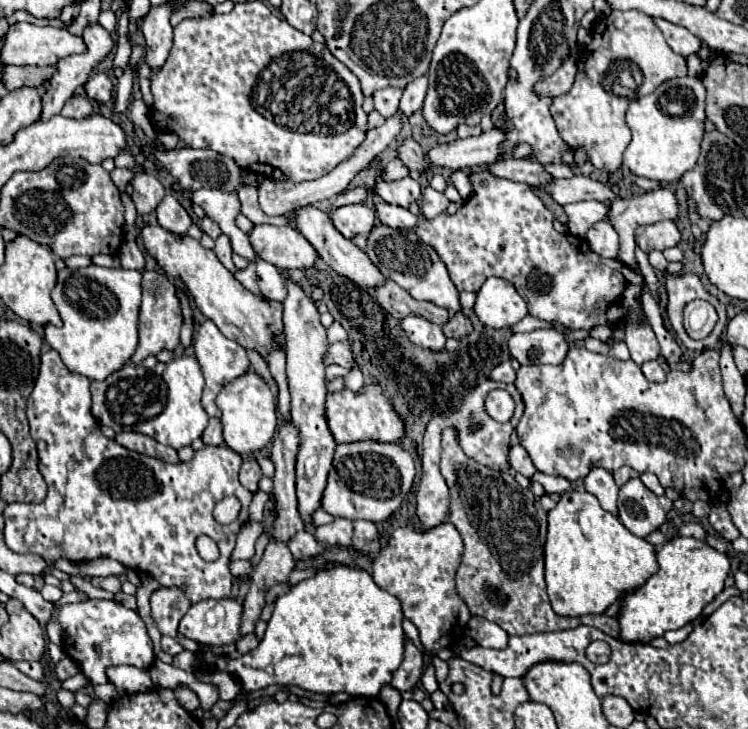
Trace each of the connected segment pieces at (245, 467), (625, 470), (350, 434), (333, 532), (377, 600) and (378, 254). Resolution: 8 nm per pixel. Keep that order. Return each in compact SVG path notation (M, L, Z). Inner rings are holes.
M247 459L241 465L241 473L239 473L239 481L241 485L249 491L249 493L257 493L257 483L261 479L261 469L255 463L255 459Z
M621 467L619 471L613 473L613 479L615 479L615 483L617 483L619 487L623 487L629 479L635 479L635 477L639 477L639 473L633 471L631 467Z
M365 385L359 395L351 393L349 389L343 389L339 393L333 393L327 397L325 403L327 409L327 423L337 439L337 443L351 443L361 439L373 439L373 441L399 441L403 435L403 421L397 417L393 407L383 395L383 389L379 385Z
M335 519L329 525L321 525L315 531L315 539L323 547L347 547L351 545L353 525L349 519Z
M333 567L327 571L319 571L317 575L301 581L291 587L285 595L275 601L273 617L267 623L267 631L257 649L249 651L239 659L231 659L225 655L215 655L209 651L201 651L199 669L201 671L219 671L231 673L241 681L245 693L265 689L269 685L295 685L313 693L349 693L355 697L375 697L381 687L391 683L393 671L401 665L405 633L403 633L403 603L399 597L383 591L373 577L363 569L353 567Z
M377 225L377 227L373 227L373 231L367 239L365 253L387 279L395 281L399 287L409 291L413 295L413 299L437 303L437 307L445 307L451 313L461 311L459 291L453 285L453 281L449 279L445 265L437 257L435 249L421 243L413 231L397 231L397 229L385 227L385 225Z

